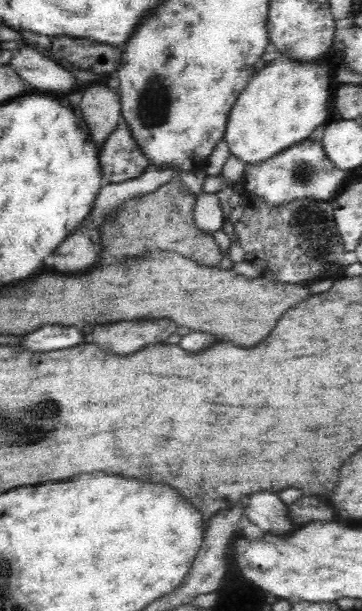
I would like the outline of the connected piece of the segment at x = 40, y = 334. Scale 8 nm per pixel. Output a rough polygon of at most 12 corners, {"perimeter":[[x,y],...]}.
{"perimeter":[[44,325],[22,337],[30,351],[54,351],[84,343],[80,329]]}

